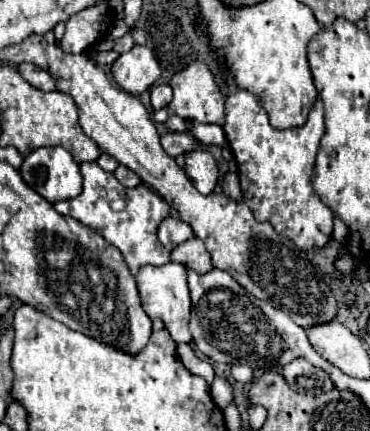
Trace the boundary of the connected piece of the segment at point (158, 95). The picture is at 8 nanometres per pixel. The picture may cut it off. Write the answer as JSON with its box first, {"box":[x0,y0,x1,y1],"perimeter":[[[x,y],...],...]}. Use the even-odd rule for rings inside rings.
{"box":[150,84,172,110],"perimeter":[[[158,84],[152,88],[150,92],[152,96],[152,106],[158,110],[158,108],[164,108],[168,106],[168,102],[172,100],[172,88],[168,84]]]}

